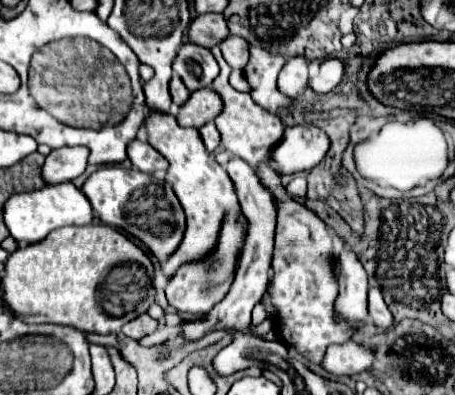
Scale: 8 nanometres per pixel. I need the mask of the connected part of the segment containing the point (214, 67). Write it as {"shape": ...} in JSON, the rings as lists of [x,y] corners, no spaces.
{"shape":[[[187,41],[181,45],[173,61],[173,71],[183,79],[189,91],[197,91],[213,83],[219,73],[219,65],[209,49]]]}

